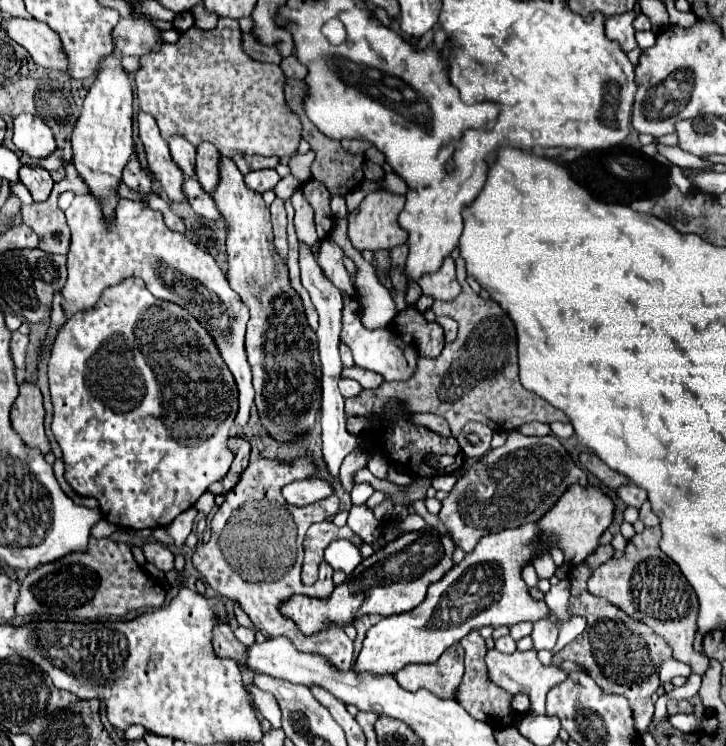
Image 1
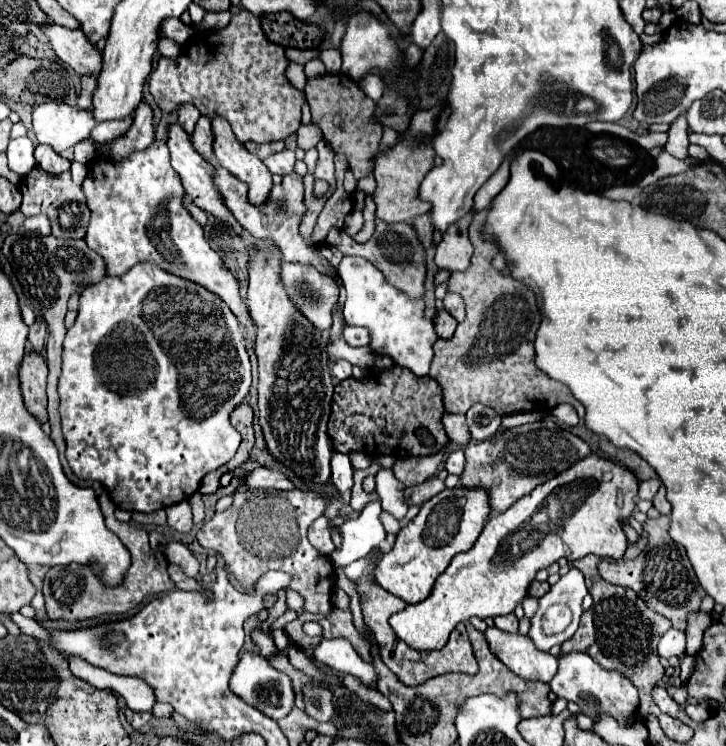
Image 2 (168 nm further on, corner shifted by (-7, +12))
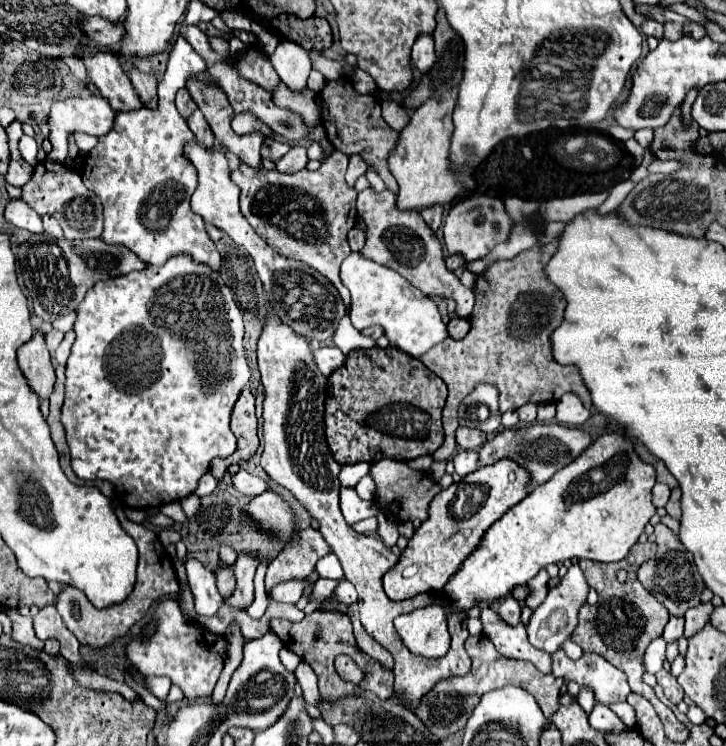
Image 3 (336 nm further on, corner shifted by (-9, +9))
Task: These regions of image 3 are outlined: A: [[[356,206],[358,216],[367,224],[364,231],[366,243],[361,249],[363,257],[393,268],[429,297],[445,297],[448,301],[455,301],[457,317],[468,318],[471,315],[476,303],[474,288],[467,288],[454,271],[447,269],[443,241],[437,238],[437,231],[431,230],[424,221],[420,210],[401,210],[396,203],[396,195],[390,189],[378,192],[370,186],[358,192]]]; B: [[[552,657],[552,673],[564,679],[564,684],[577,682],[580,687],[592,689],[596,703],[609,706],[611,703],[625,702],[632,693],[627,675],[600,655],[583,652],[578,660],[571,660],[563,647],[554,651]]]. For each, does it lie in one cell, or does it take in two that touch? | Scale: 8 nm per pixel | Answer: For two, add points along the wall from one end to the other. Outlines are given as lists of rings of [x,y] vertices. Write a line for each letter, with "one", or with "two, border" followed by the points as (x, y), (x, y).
A: one
B: one

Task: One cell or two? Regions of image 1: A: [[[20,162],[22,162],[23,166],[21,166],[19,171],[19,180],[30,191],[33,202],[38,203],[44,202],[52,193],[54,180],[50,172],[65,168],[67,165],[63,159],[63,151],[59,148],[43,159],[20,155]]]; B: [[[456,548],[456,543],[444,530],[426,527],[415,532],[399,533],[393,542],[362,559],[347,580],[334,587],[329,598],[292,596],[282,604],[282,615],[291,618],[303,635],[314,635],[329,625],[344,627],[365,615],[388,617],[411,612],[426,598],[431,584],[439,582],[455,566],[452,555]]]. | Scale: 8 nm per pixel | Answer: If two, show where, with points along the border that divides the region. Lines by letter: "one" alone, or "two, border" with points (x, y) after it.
A: two, border (23, 166), (25, 164), (39, 165), (49, 172)
B: one

